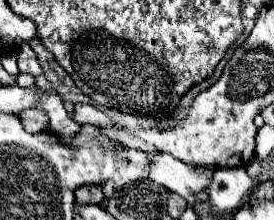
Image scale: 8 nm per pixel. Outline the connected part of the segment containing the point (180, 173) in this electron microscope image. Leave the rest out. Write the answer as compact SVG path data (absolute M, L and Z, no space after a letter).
M126 148L124 152L132 162L150 162L150 180L166 186L170 192L180 194L190 204L196 202L196 194L208 186L208 178L214 174L212 170L196 170L194 166L184 166L184 162L170 154L148 154L134 148Z

